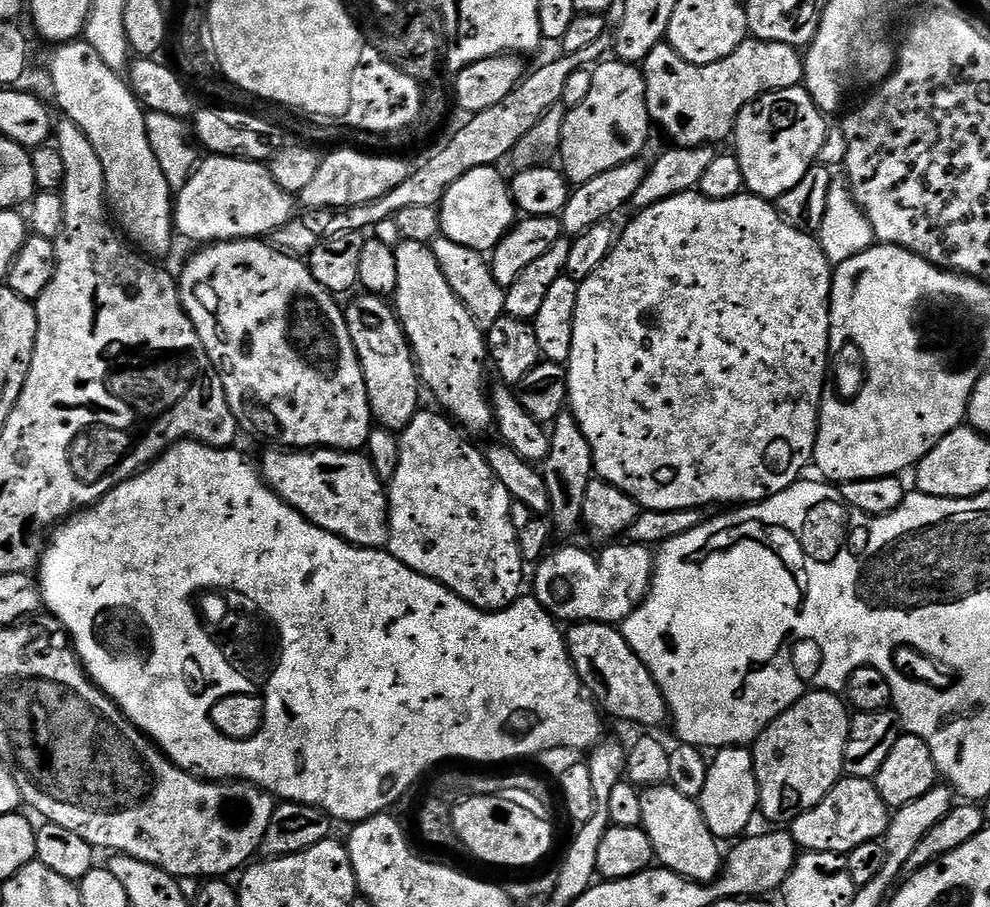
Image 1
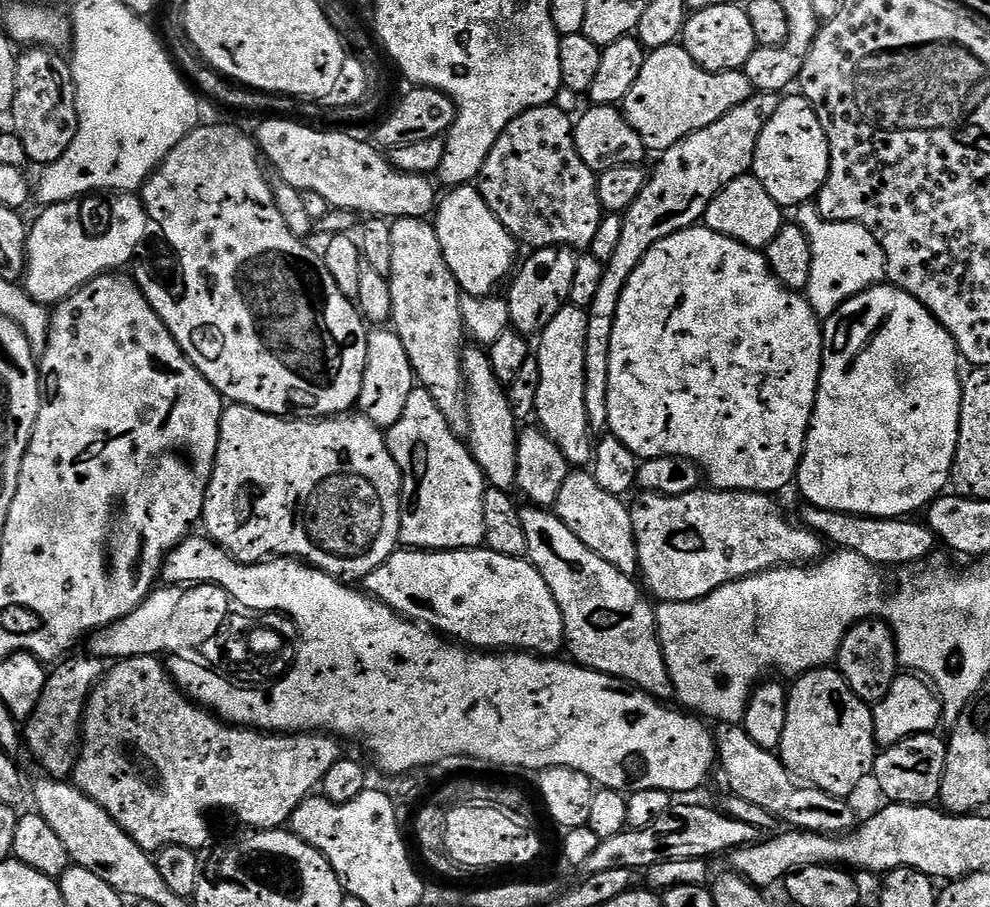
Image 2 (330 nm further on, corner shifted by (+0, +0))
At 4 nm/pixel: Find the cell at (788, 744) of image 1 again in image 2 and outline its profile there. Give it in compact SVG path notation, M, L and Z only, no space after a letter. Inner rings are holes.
M835 667L816 668L799 677L796 685L791 685L786 706L786 730L782 730L782 742L778 749L780 761L788 767L797 781L822 790L831 796L851 797L851 792L873 775L878 755L878 745L874 734L872 708L865 700L858 698L854 690L844 681L844 676Z

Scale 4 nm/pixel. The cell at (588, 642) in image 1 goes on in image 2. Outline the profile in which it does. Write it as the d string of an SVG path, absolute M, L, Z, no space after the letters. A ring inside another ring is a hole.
M721 723L715 729L714 735L716 738L718 764L721 769L724 767L724 776L728 779L729 789L727 791L731 795L742 798L746 802L754 802L754 806L762 806L762 810L766 810L777 821L785 820L788 823L785 825L792 830L821 832L827 836L838 836L851 832L856 827L858 817L856 817L855 810L848 805L849 801L847 799L831 796L822 790L797 782L792 773L788 771L788 767L780 761L779 755L776 752L771 752L762 746L758 746L758 742L754 742L754 738L750 738L750 734L746 734L746 730L739 723Z

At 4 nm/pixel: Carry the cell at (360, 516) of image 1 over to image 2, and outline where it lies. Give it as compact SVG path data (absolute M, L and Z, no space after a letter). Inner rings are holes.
M229 403L220 419L220 437L212 477L204 499L202 528L208 539L220 545L239 564L263 564L273 558L303 560L313 568L321 568L326 574L343 578L348 582L363 581L374 569L382 566L386 558L397 551L400 544L400 509L402 507L402 477L398 462L388 449L385 433L374 422L359 414L345 414L335 418L289 418L271 416L254 410L245 404Z

